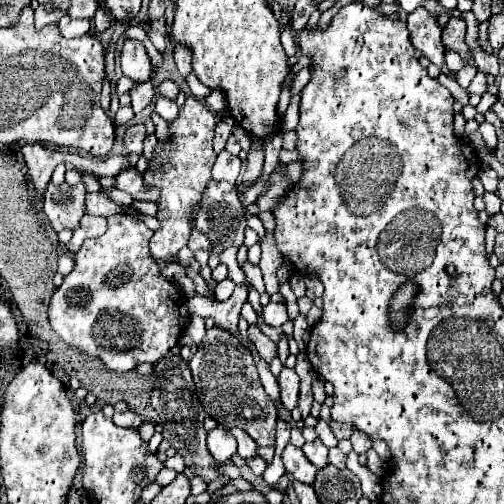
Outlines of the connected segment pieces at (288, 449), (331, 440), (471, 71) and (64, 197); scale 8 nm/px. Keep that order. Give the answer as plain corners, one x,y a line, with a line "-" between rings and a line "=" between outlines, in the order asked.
288,443
282,451
282,461
284,461
286,471
290,471
298,481
312,485
318,469
304,457
302,449
296,449
292,443
=
318,419
318,423
316,423
316,433
318,433
320,441
322,441
326,447
336,447
336,445
338,445
338,439
334,437
334,433
332,433
332,429
330,429
330,425
328,425
326,421
=
464,65
454,77
456,77
456,81
458,81
458,85
462,87
462,89
468,89
468,85
470,85
470,81
474,79
474,75
476,75
476,67
474,65
=
48,185
44,193
44,213
50,219
50,225
54,231
62,229
76,229
80,225
82,213
86,213
86,205
82,211
82,187
78,185

